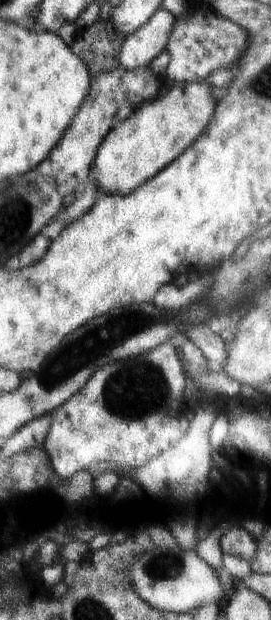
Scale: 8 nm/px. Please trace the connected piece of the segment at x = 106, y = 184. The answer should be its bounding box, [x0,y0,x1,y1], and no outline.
[90,81,217,196]

